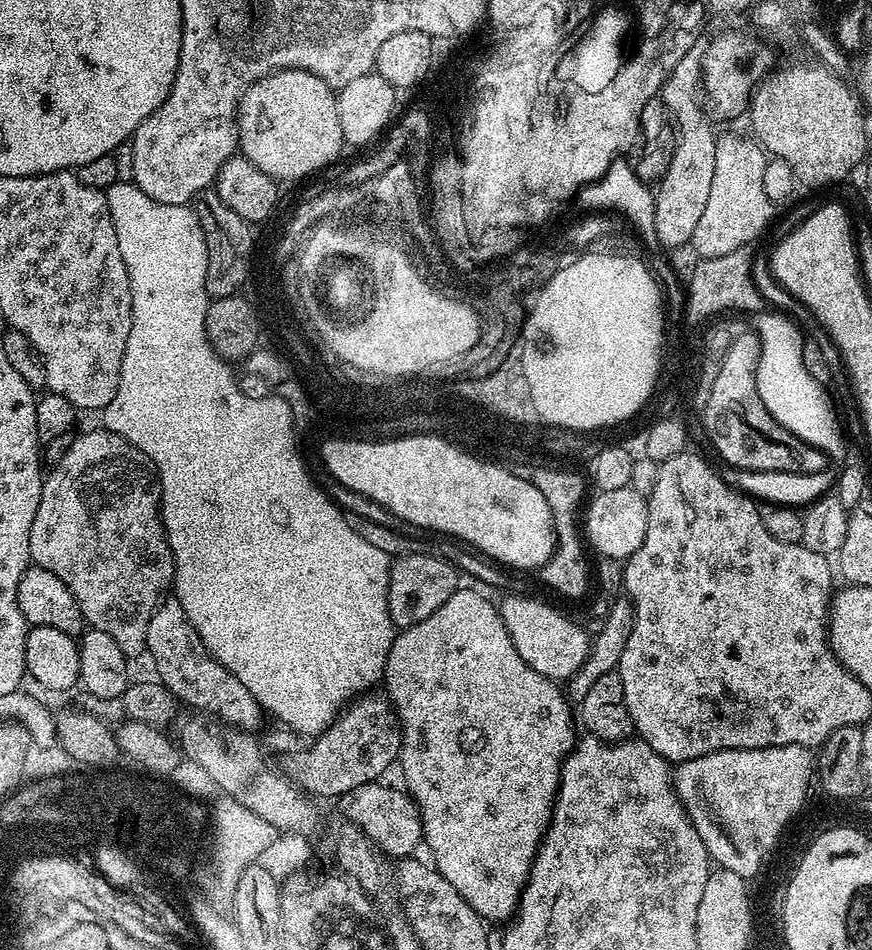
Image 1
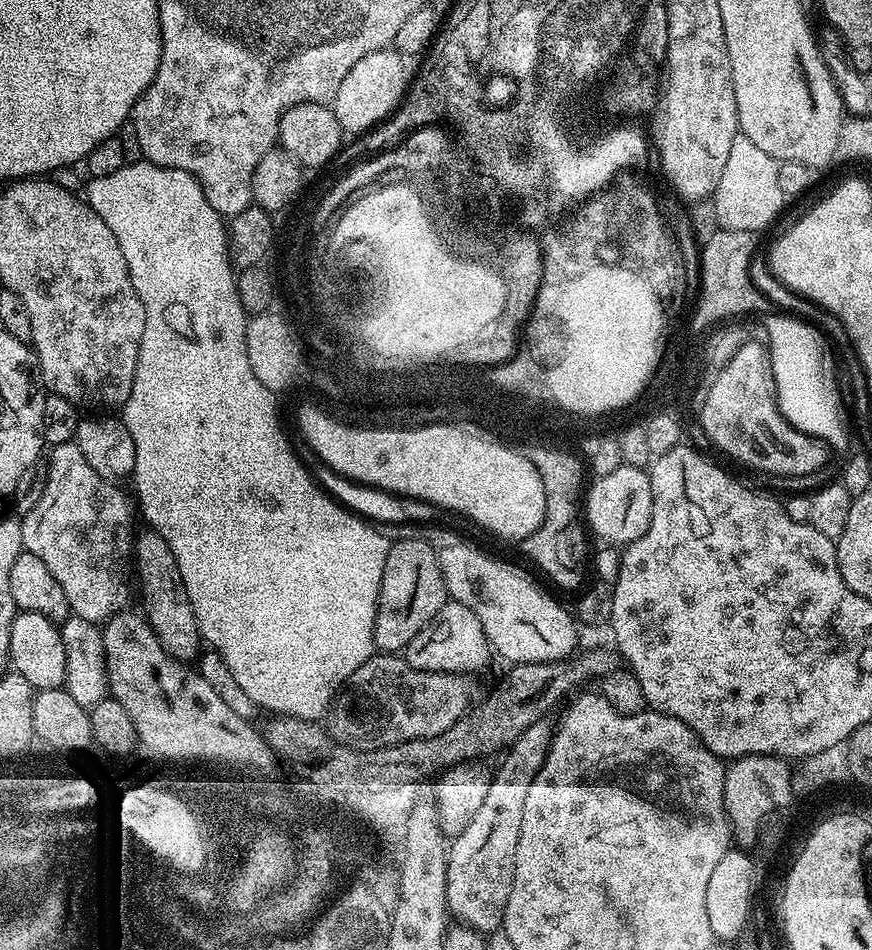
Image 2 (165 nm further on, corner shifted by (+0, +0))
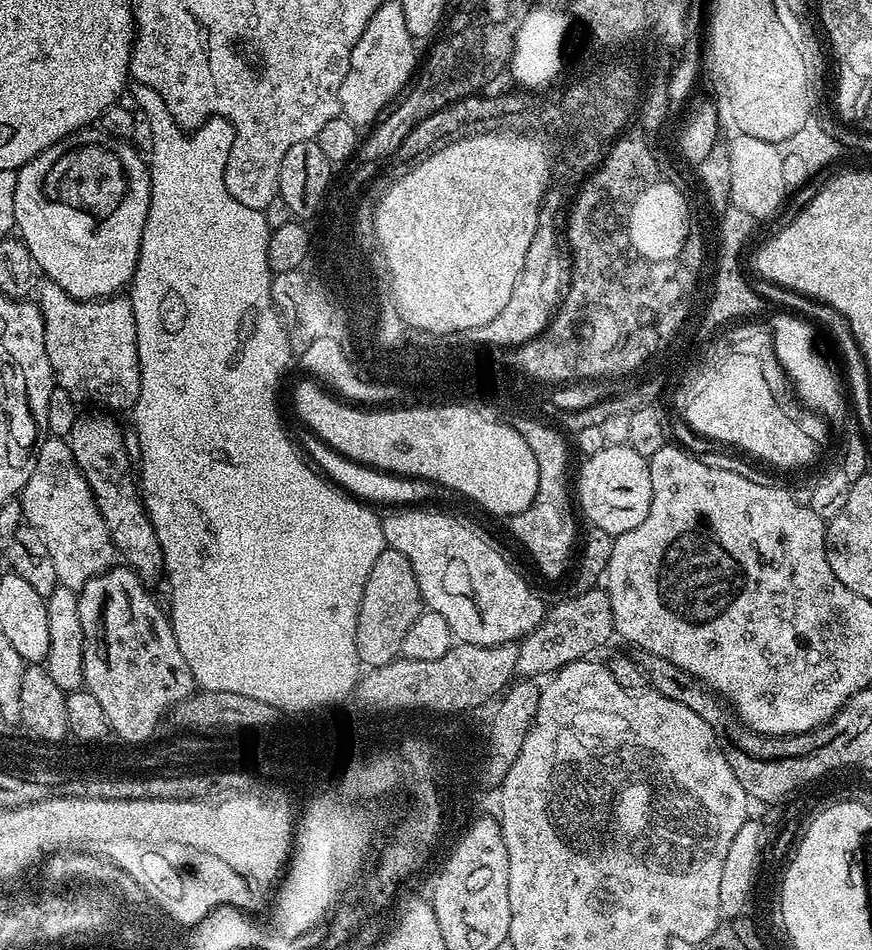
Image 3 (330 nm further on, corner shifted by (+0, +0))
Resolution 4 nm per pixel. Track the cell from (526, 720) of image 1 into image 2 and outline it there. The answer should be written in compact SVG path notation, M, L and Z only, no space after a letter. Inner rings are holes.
M449 599L448 603L438 610L436 619L426 625L408 644L406 659L410 666L422 671L451 672L451 673L475 673L475 668L480 668L490 657L490 645L486 634L482 630L482 622L478 622L478 614L470 610L470 606L459 604L457 600Z

